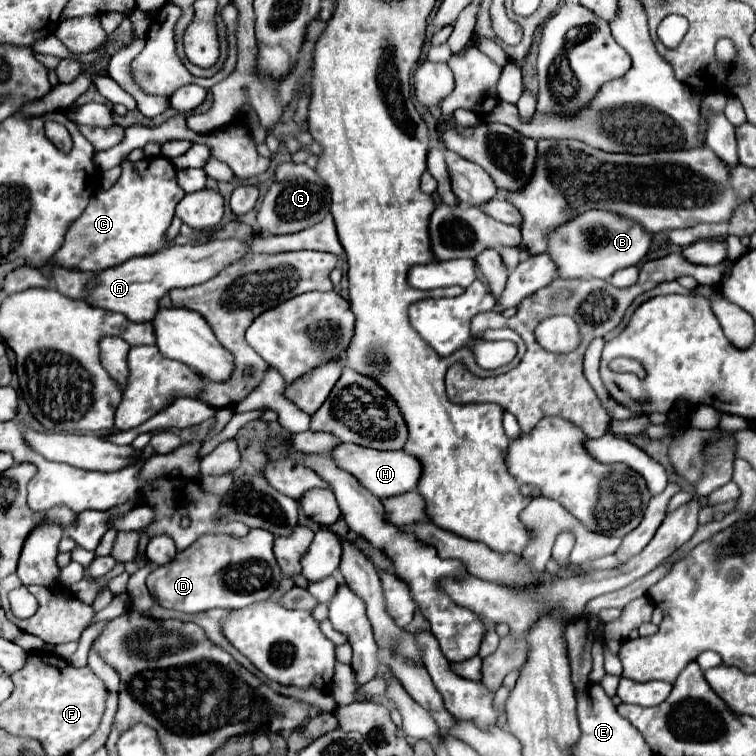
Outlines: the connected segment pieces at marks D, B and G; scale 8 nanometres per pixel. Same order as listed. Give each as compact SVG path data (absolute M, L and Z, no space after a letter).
M250 530L244 538L228 538L222 534L204 534L192 546L178 552L166 566L156 566L146 586L152 598L178 612L204 612L212 608L244 608L266 600L280 584L282 570L272 552L274 536L268 530Z
M586 210L572 222L564 222L556 230L548 232L548 254L558 268L558 276L564 280L572 278L600 278L608 280L614 270L636 266L650 250L652 236L632 222L632 218L620 218L608 214L608 210Z
M282 162L276 168L274 184L268 188L264 202L258 210L258 224L268 234L294 234L314 226L330 212L330 194L324 180L314 168L306 164Z

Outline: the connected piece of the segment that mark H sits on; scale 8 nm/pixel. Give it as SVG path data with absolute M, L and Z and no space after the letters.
M340 442L332 450L332 456L340 464L340 468L354 474L358 482L362 482L362 486L366 486L378 498L392 498L392 496L416 490L416 482L420 480L420 462L416 462L416 458L412 458L412 454L406 454L404 450L382 452L382 450L364 448L358 444Z

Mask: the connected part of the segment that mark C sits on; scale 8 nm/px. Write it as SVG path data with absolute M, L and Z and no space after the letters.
M150 156L138 162L124 160L124 174L110 190L92 194L84 214L68 228L62 248L50 262L98 274L130 258L156 254L168 244L166 230L184 194L176 182L174 164L164 156Z

